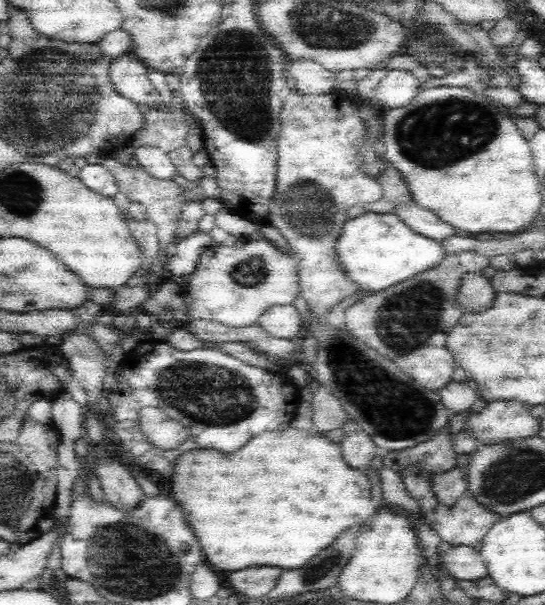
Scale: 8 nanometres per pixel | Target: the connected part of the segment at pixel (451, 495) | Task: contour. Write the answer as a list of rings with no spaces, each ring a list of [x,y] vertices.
[[[453,467],[449,472],[431,476],[431,483],[434,484],[434,494],[439,504],[444,506],[455,506],[461,498],[468,495],[468,483],[466,482],[466,470]]]

